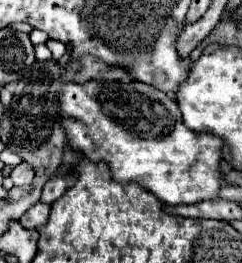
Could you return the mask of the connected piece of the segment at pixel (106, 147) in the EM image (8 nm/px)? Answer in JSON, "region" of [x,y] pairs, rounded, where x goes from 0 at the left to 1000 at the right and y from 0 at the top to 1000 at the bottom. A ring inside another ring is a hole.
{"region":[[[467,308],[450,323],[285,316],[244,361],[244,399],[285,551],[351,582],[351,597],[368,597],[376,612],[442,612],[467,681],[500,696],[566,688],[583,711],[607,711],[690,779],[798,779],[847,757],[905,757],[905,726],[921,711],[913,620],[930,536],[864,506],[806,506],[773,490],[756,475],[731,384],[698,361],[566,308]]]}

